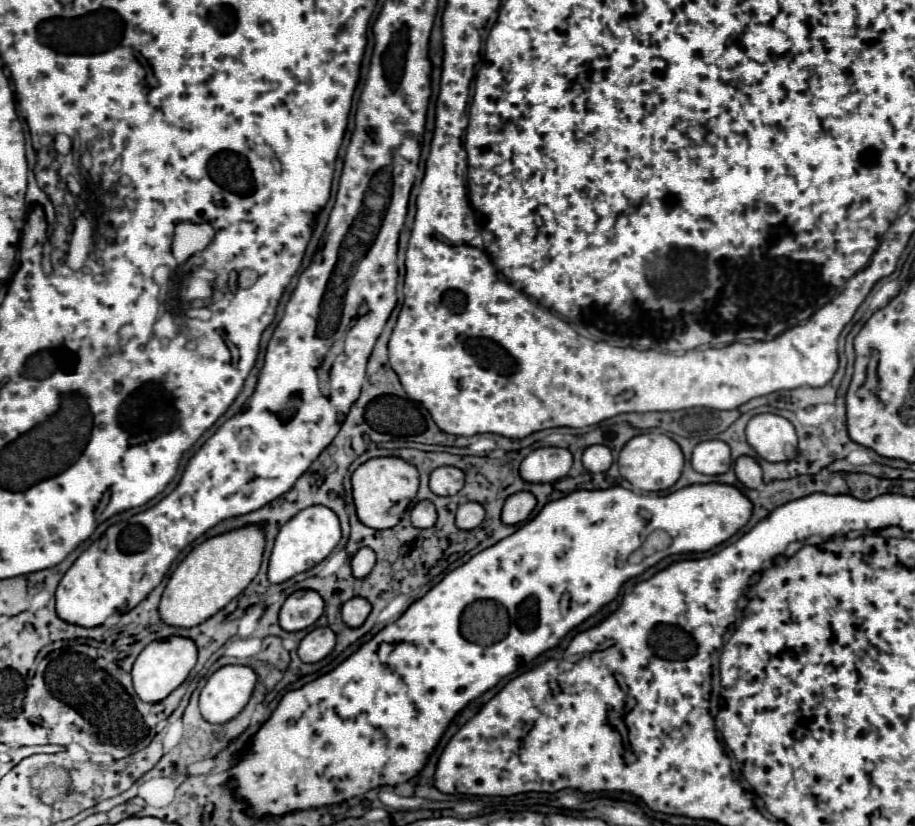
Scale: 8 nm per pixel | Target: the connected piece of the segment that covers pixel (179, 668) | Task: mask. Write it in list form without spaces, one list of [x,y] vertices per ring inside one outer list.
[[[168,637],[166,641],[152,641],[146,645],[146,649],[136,657],[132,667],[132,681],[136,695],[142,701],[162,701],[168,697],[190,673],[190,669],[196,665],[196,645],[188,637]]]

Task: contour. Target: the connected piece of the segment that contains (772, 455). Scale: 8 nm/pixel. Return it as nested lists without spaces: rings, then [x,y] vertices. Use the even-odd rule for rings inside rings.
[[[760,413],[748,421],[746,439],[766,461],[790,461],[796,455],[794,425],[774,413]]]

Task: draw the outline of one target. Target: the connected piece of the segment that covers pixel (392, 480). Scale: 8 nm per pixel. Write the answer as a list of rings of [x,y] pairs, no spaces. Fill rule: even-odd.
[[[374,457],[352,473],[352,489],[358,519],[368,527],[388,529],[402,519],[402,513],[414,501],[418,491],[418,469],[402,461],[402,457]]]

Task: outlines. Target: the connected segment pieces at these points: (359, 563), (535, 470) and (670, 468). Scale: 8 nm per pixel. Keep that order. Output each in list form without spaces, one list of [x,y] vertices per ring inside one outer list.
[[[362,547],[354,557],[352,557],[352,573],[356,579],[362,579],[370,573],[370,569],[376,563],[376,553],[372,549]]]
[[[540,447],[534,449],[520,465],[524,481],[532,483],[554,483],[568,475],[572,467],[572,453],[562,447]]]
[[[642,433],[642,435],[632,437],[624,445],[624,449],[618,457],[618,465],[620,465],[620,475],[626,481],[630,481],[632,487],[646,491],[646,493],[664,491],[680,479],[680,473],[684,467],[684,453],[682,453],[680,445],[664,433]]]

